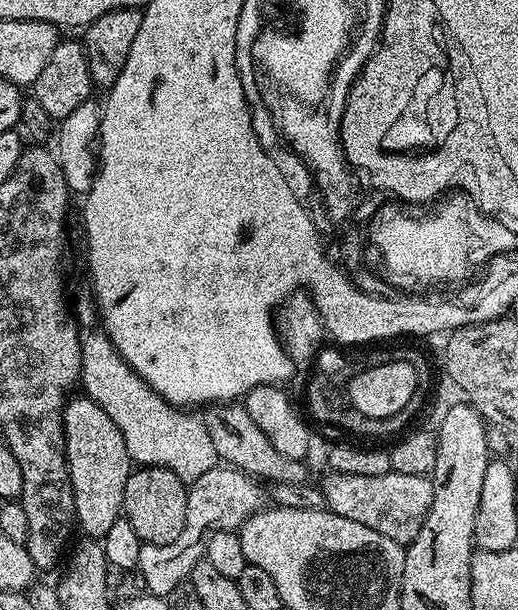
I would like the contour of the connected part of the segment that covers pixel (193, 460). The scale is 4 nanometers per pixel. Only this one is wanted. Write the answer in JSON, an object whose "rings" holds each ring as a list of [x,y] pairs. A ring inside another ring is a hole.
{"rings":[[[96,329],[93,335],[85,334],[80,344],[80,383],[83,394],[94,400],[118,425],[122,441],[130,453],[133,464],[146,467],[169,467],[179,479],[190,485],[202,473],[210,473],[218,465],[210,433],[203,418],[195,419],[195,414],[184,409],[177,409],[158,394],[153,387],[146,385],[126,365],[126,361],[114,349],[112,342],[103,330]]]}

